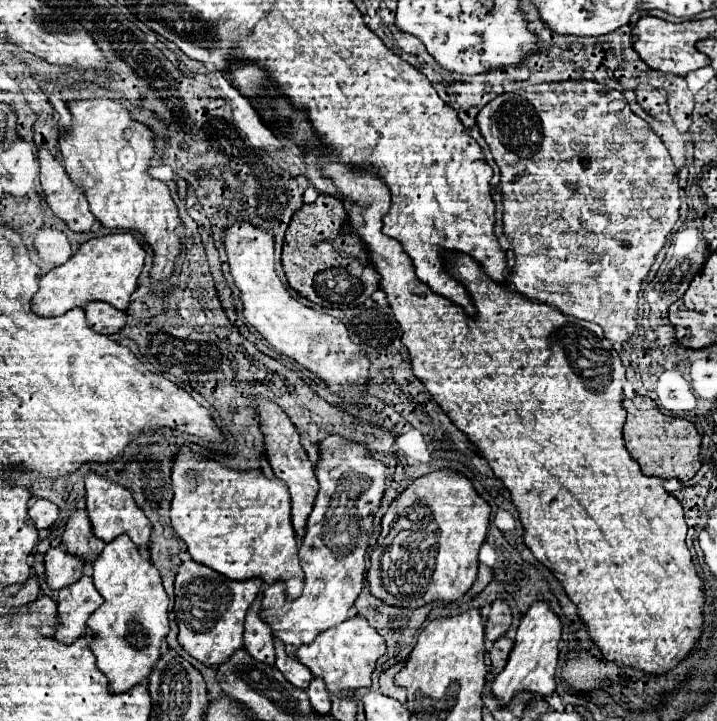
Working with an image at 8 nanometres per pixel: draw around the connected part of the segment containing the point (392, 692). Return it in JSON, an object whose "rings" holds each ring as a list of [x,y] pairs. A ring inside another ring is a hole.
{"rings":[[[398,662],[398,664],[390,666],[388,670],[384,670],[384,672],[380,674],[380,690],[382,690],[386,696],[396,698],[396,700],[400,700],[400,702],[404,704],[404,702],[406,702],[406,690],[404,690],[404,688],[396,688],[396,684],[394,684],[394,676],[396,676],[398,670],[402,668],[402,664],[404,664],[404,662]]]}

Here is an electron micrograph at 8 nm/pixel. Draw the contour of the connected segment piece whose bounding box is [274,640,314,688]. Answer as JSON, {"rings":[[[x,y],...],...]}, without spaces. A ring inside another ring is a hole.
{"rings":[[[274,640],[274,648],[276,648],[276,666],[284,674],[284,678],[298,688],[308,688],[310,680],[314,678],[312,672],[306,666],[302,666],[302,662],[298,658],[288,656],[284,650],[284,644],[280,640]]]}

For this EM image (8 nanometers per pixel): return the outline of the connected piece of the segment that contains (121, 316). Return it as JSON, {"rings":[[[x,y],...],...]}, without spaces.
{"rings":[[[88,302],[84,306],[88,324],[102,334],[116,334],[126,326],[126,314],[106,302]]]}

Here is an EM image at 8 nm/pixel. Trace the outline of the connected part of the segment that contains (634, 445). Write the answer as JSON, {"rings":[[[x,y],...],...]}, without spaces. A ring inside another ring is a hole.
{"rings":[[[634,396],[626,398],[622,406],[628,410],[628,418],[624,424],[624,442],[632,458],[640,464],[642,472],[646,476],[658,476],[658,478],[678,478],[682,482],[690,480],[698,468],[698,446],[700,446],[700,434],[696,432],[696,426],[682,418],[668,418],[664,416],[656,402],[648,396]]]}

